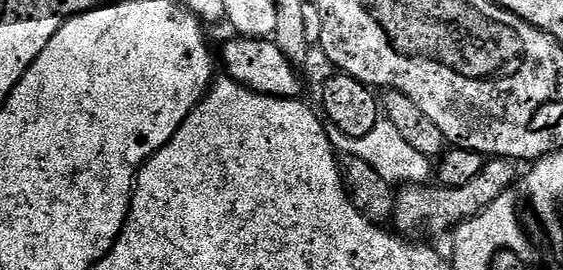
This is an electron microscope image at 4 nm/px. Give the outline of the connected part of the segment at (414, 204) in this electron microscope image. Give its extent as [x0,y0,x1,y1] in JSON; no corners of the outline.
[394,158,518,234]

